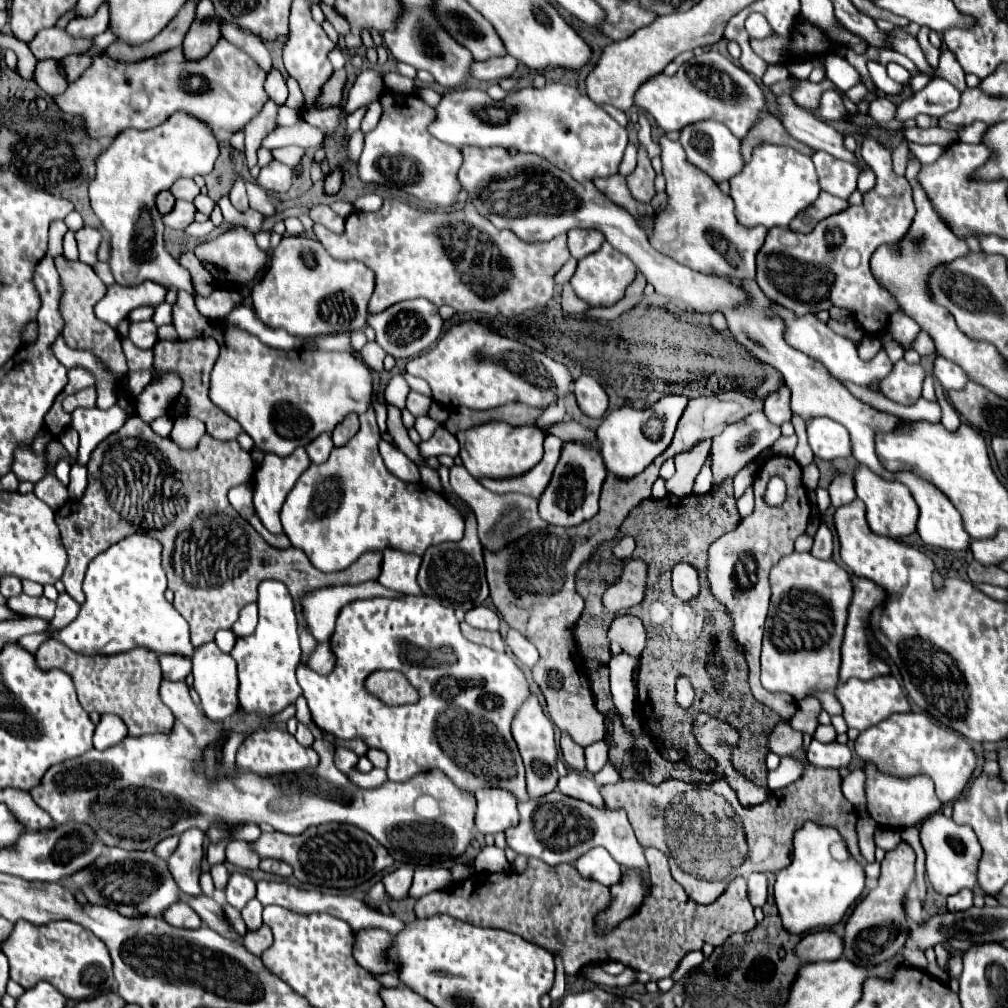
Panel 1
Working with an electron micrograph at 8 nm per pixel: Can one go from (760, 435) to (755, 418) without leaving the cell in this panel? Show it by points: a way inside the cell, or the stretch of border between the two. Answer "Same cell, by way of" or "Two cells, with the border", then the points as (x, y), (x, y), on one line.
Same cell, by way of (767, 431)

